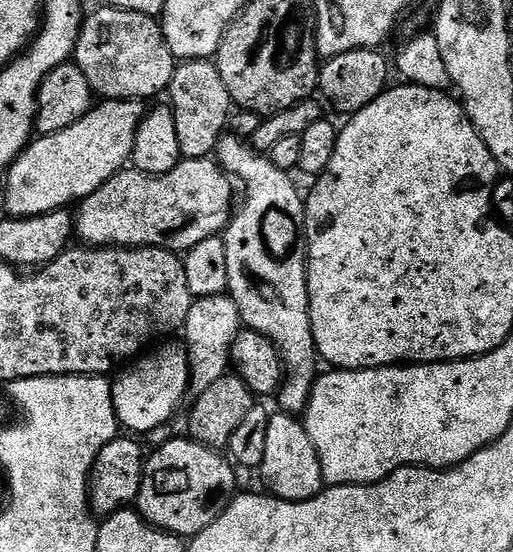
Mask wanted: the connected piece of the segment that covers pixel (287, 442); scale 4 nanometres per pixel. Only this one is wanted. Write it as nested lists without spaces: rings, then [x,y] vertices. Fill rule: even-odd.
[[[283,411],[272,413],[270,428],[266,434],[266,455],[258,473],[259,476],[264,476],[263,488],[271,496],[281,497],[283,501],[309,501],[324,492],[326,486],[322,475],[322,463],[299,416]]]

